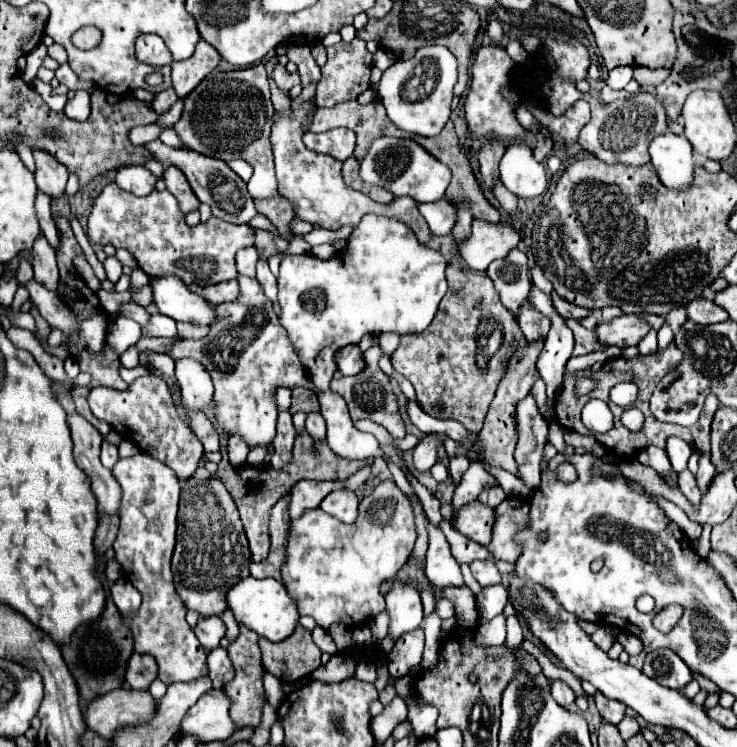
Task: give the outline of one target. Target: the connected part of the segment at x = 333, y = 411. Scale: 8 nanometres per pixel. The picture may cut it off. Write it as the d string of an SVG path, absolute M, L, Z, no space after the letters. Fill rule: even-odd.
M364 215L358 227L348 237L348 247L340 251L340 255L320 261L314 255L282 255L280 261L280 275L278 275L278 299L280 299L280 325L286 327L290 341L304 365L310 369L310 379L318 389L320 413L328 425L328 447L346 459L374 459L382 455L380 445L372 433L360 433L348 415L346 401L330 389L330 381L334 375L334 353L342 345L360 343L366 333L382 335L382 333L396 333L396 335L410 335L422 333L434 319L438 311L438 303L448 291L444 269L446 259L428 245L422 245L414 231L394 217L384 215Z

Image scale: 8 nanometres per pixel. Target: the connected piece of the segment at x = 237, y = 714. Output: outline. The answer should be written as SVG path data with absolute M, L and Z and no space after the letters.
M240 629L240 637L228 647L228 657L236 669L236 677L224 685L224 691L232 699L232 721L240 723L240 717L246 717L246 711L262 711L264 707L264 669L260 661L258 635Z

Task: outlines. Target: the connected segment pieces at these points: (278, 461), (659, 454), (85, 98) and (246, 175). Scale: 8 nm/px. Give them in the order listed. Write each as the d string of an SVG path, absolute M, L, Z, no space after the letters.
M288 411L278 415L276 429L278 429L278 433L272 441L272 445L274 445L272 465L274 465L274 469L282 471L282 467L292 459L292 445L294 445L294 439L296 439L296 429L292 425L292 415Z
M646 447L638 453L638 461L644 465L650 465L652 469L660 471L660 473L668 473L670 469L670 461L665 449L660 447Z
M78 89L74 93L74 97L68 99L68 103L64 107L64 113L70 119L76 119L76 121L86 121L86 117L90 115L90 111L90 93L82 91L82 89Z
M232 159L232 161L228 161L228 167L230 167L236 175L240 175L244 181L248 181L248 179L252 177L252 167L250 167L250 163L246 163L244 159Z

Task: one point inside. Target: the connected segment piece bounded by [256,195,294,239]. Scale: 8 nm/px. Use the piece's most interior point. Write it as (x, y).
(278, 210)

